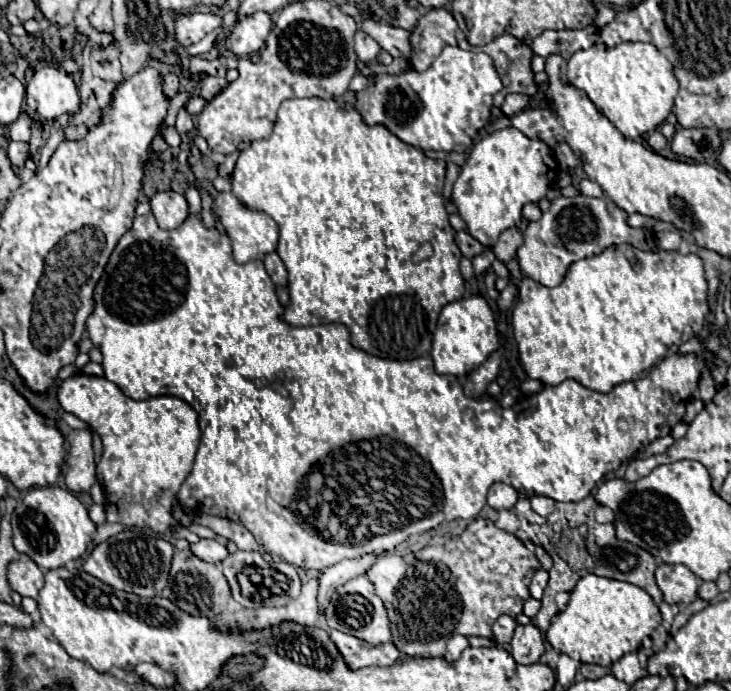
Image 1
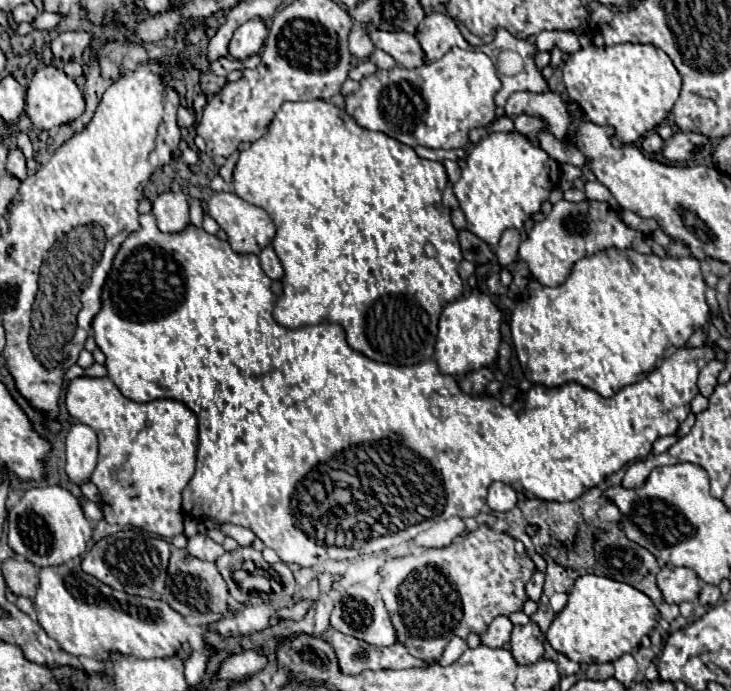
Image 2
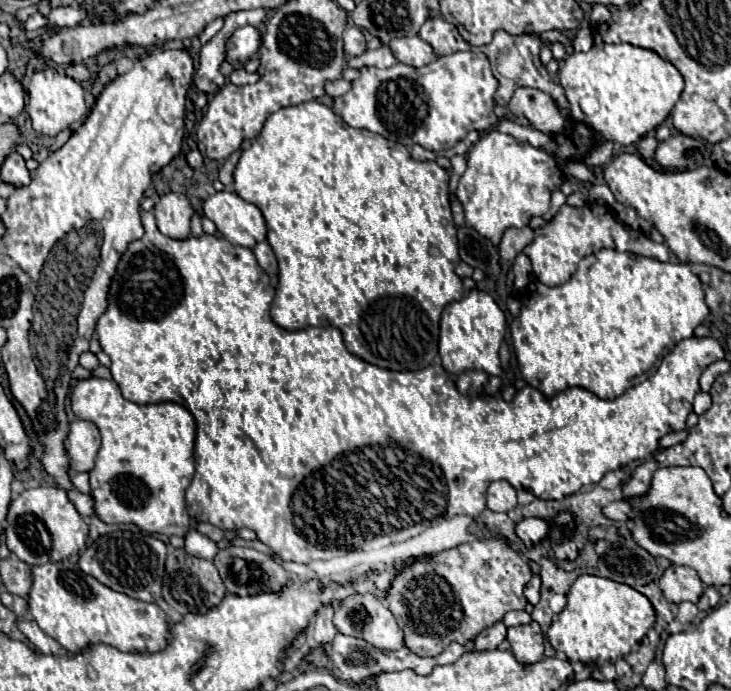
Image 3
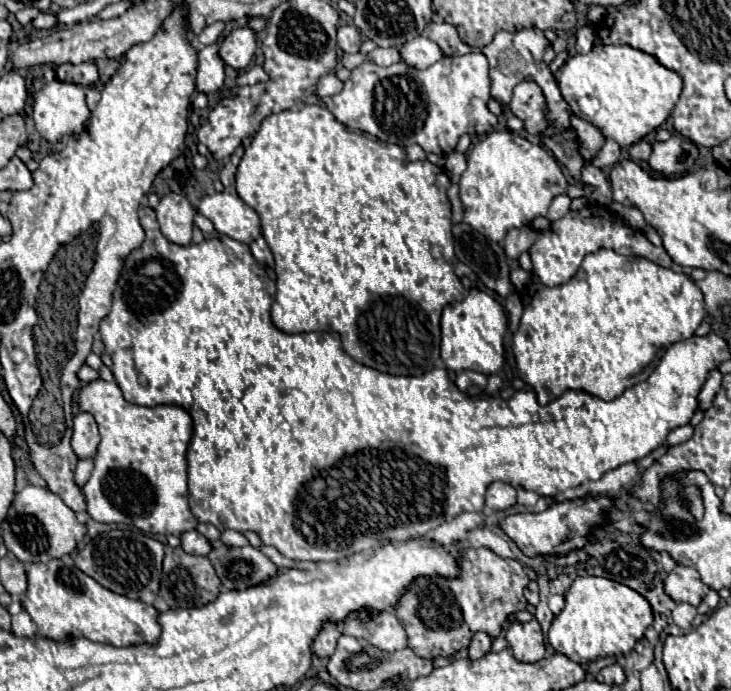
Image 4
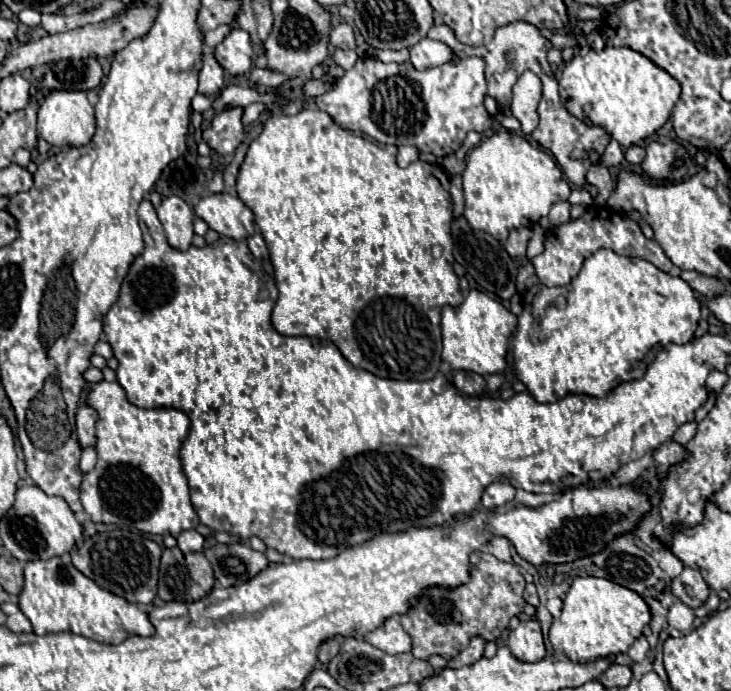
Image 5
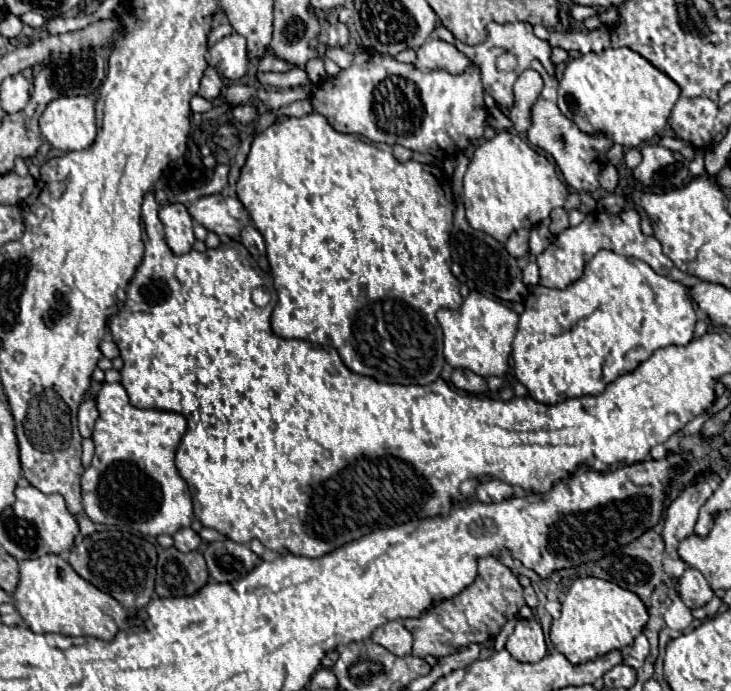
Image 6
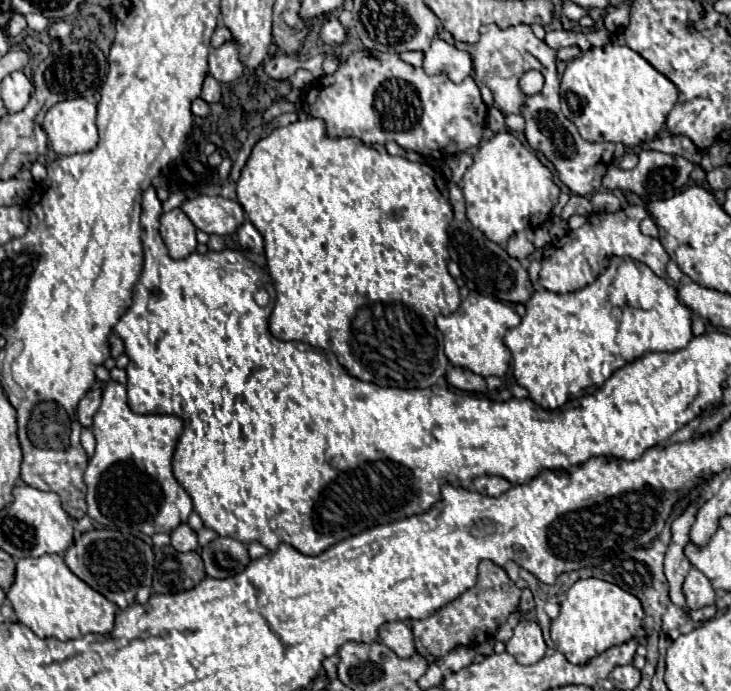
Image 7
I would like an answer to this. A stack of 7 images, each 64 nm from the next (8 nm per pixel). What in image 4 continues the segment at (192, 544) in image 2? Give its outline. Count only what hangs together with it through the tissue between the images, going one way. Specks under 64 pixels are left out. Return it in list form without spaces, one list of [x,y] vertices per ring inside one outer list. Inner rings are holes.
[[[190,530],[190,532],[184,532],[182,536],[182,550],[188,552],[188,554],[200,554],[200,556],[208,556],[210,550],[212,550],[212,544],[206,536],[202,536],[200,532],[196,530]]]

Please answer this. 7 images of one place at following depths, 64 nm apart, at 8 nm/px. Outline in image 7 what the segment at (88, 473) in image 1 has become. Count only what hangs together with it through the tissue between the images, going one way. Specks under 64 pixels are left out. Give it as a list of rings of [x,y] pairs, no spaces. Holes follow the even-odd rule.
[[[90,390],[80,400],[80,404],[78,404],[78,418],[80,418],[80,424],[84,428],[90,428],[92,426],[92,418],[94,418],[94,414],[100,408],[100,400],[102,400],[102,390]]]

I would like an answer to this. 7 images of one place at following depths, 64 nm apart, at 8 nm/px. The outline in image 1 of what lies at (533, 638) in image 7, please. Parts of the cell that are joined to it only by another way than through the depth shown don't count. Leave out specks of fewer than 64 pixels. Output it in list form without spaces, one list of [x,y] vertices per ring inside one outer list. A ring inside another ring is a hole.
[[[534,624],[516,626],[510,644],[512,644],[512,658],[518,664],[536,664],[544,654],[544,640]]]

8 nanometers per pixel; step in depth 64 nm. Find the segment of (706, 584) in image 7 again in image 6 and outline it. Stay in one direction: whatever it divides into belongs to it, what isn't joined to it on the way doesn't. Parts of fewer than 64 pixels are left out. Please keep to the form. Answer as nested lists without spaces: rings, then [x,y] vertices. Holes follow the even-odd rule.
[[[686,568],[678,578],[678,594],[688,608],[702,608],[714,596],[710,584],[696,568]]]

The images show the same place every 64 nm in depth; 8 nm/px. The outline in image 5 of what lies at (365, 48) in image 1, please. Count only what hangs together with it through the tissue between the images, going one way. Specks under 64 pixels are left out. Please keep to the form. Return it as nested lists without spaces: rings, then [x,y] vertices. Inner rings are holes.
[[[346,22],[338,24],[338,26],[332,30],[330,42],[332,42],[334,48],[342,48],[342,50],[356,50],[354,30],[352,30],[352,26],[348,26]]]

